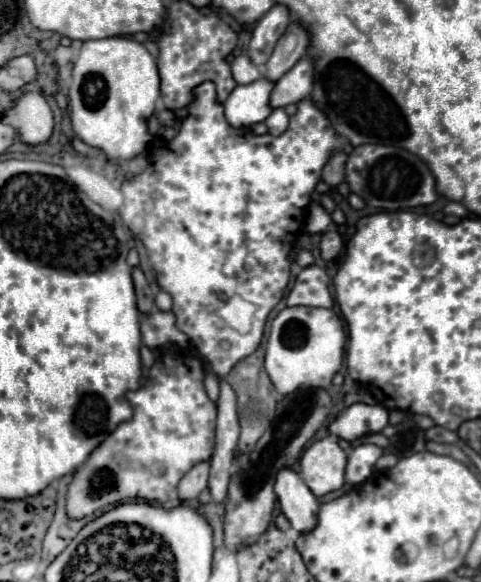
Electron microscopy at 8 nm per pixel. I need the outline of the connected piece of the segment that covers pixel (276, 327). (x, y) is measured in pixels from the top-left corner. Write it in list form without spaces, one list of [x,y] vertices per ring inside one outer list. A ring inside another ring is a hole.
[[[285,307],[271,323],[271,335],[267,341],[265,369],[279,393],[293,393],[299,387],[329,387],[333,375],[341,369],[345,353],[343,323],[331,309],[323,307]]]

